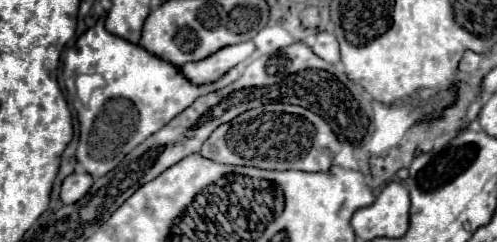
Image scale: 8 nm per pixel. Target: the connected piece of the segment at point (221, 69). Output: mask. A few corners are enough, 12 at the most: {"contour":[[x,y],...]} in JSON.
{"contour":[[253,41],[221,47],[181,71],[195,85],[213,83],[251,57]]}

